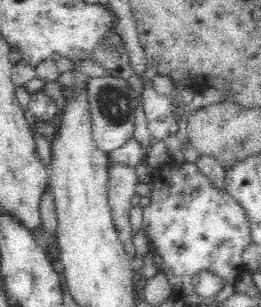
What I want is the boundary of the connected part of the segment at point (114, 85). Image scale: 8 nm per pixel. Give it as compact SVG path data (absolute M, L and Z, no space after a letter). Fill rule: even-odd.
M112 76L88 77L86 90L88 90L88 105L92 118L92 137L97 147L106 153L122 147L130 137L133 137L134 110L141 103L138 101L138 93L127 80Z

